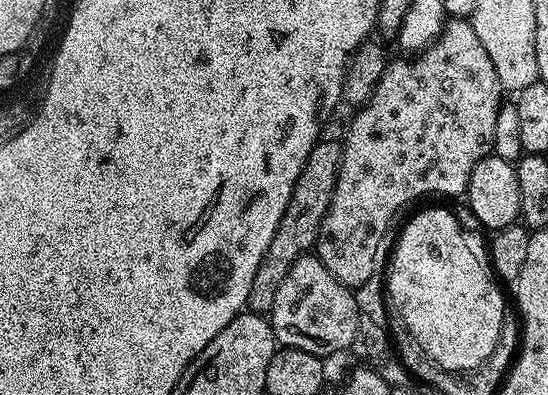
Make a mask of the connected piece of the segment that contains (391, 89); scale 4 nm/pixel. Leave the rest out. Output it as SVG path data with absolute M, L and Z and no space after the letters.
M455 18L445 21L444 30L440 33L436 41L429 44L427 48L419 51L407 62L400 58L397 62L389 61L382 72L382 80L378 80L378 88L370 96L370 100L365 106L359 107L352 118L352 123L348 126L348 135L342 138L342 160L340 161L340 171L338 180L334 184L334 196L330 200L330 208L322 220L320 238L316 241L315 253L326 264L330 273L349 288L364 286L372 278L372 273L376 270L376 253L380 250L380 245L384 242L384 233L388 230L388 225L392 222L392 217L403 208L407 202L412 202L415 198L420 198L423 194L460 194L463 195L470 184L470 172L478 160L487 158L492 153L492 141L494 140L494 123L498 120L498 112L502 105L502 91L498 72L494 72L494 63L491 62L486 48L482 48L482 40L478 40L478 35L474 33L471 21L468 18Z

